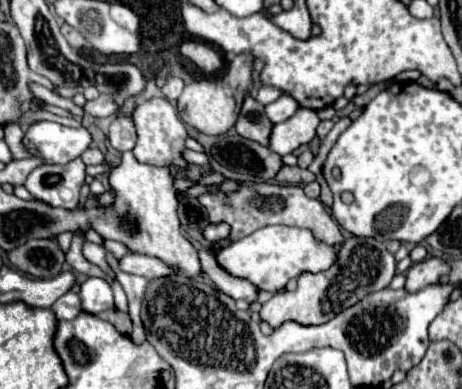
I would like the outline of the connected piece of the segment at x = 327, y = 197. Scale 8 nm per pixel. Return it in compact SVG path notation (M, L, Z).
M322 173L316 175L316 181L321 187L319 198L321 199L322 203L324 203L324 205L328 205L329 207L331 207L333 203L333 195Z

